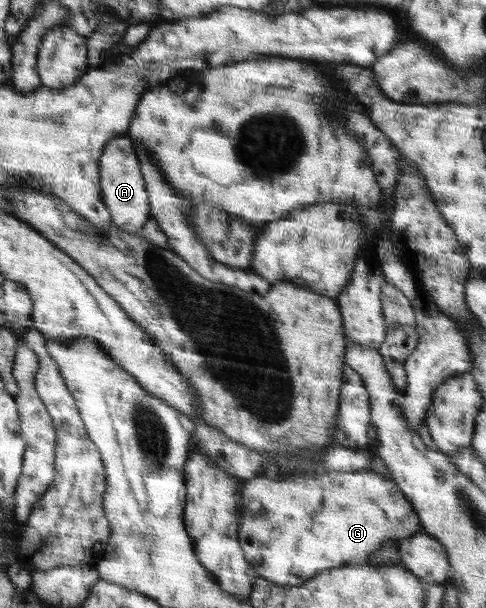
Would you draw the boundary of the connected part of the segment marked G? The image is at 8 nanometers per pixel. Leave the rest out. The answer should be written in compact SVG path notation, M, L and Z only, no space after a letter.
M367 470L355 472L311 471L296 477L255 476L243 484L243 498L239 511L243 524L238 541L245 559L260 580L275 585L301 586L319 571L337 567L365 565L371 554L383 546L403 542L404 538L423 531L419 515L401 493L401 488L389 476Z

